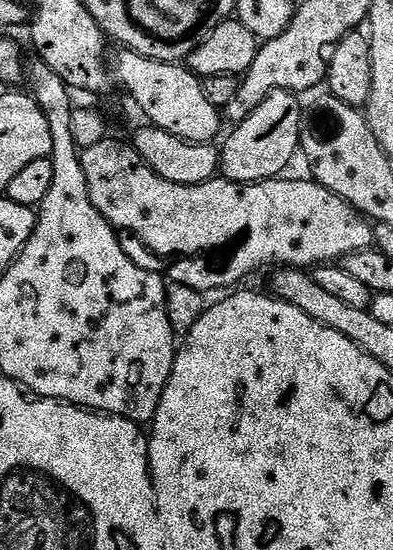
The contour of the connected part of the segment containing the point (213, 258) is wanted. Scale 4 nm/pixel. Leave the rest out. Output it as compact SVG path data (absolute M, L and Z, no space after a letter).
M114 139L82 150L81 160L91 202L99 214L116 230L132 233L149 252L156 253L167 264L166 276L174 284L193 287L204 295L210 295L214 289L230 290L235 287L230 285L270 265L307 271L312 267L342 262L349 254L365 251L376 244L376 226L345 203L341 195L333 195L333 191L321 187L313 179L272 179L253 183L216 179L200 185L169 183L169 179L161 179L161 175L141 159L134 144L127 142L126 145Z

